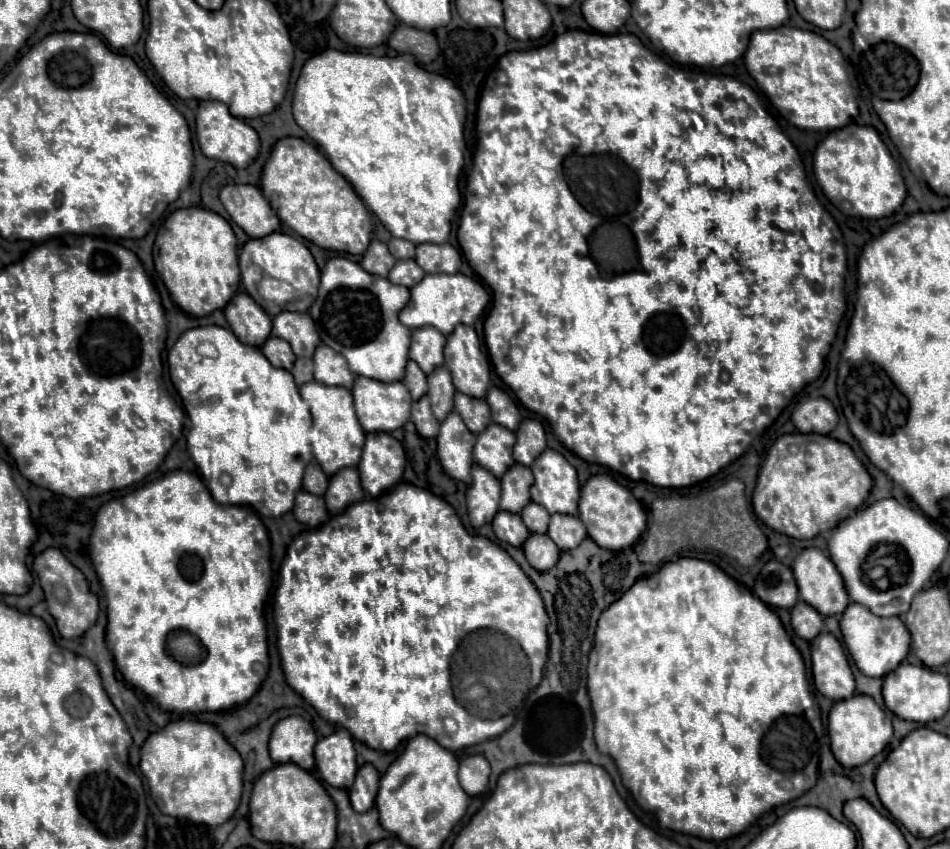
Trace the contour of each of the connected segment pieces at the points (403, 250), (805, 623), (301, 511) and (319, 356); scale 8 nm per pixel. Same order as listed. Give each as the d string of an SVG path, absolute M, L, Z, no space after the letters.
M390 239L388 249L396 259L414 259L416 257L416 245L410 241L404 241L404 239Z
M798 601L792 607L790 615L792 615L794 633L806 641L812 641L824 629L824 621L820 613L816 613L816 609L812 609L810 605L804 605L804 601Z
M300 491L296 495L296 505L294 505L294 517L308 525L308 527L320 527L324 525L324 521L328 521L328 511L324 505L322 497L316 497L312 493L304 493Z
M318 345L314 353L314 379L324 385L336 385L352 389L354 375L348 371L348 363L340 353L328 345Z

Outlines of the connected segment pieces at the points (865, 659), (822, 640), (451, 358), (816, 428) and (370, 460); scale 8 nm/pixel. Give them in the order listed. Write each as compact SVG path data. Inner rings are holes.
M850 603L842 615L840 631L856 667L868 677L884 677L894 671L910 651L910 633L900 617L878 617L860 603Z
M820 633L810 643L810 651L816 689L834 701L852 697L856 685L840 641L830 633Z
M458 325L452 337L448 337L444 347L444 365L460 393L476 399L486 395L490 385L490 363L472 327Z
M824 397L804 399L794 407L792 423L800 433L828 435L836 427L838 415L836 409L832 409L832 403Z
M368 433L358 473L372 497L392 491L404 473L406 455L402 445L388 433Z

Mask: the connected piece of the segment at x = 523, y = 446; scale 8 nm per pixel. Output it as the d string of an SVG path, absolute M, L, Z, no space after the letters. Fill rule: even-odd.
M526 419L520 423L516 431L516 445L514 445L514 461L520 465L530 467L532 461L546 449L546 435L544 427L536 419Z

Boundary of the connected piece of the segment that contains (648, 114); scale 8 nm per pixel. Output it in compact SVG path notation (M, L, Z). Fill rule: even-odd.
M566 31L558 35L554 41L548 45L528 49L528 51L510 51L504 57L498 59L496 67L486 79L480 103L478 103L478 119L476 119L476 153L472 161L472 171L468 175L466 191L464 191L464 209L462 209L462 219L460 219L460 229L458 229L458 243L464 251L464 239L466 239L466 259L470 267L482 277L482 281L492 289L494 295L494 307L484 323L484 342L492 359L492 365L500 379L514 391L514 395L524 403L526 409L534 411L536 415L548 419L554 435L560 439L560 443L570 449L572 453L580 455L588 463L598 463L606 465L612 472L620 473L632 481L646 481L656 487L690 487L696 485L712 475L716 475L720 469L730 465L734 459L738 459L748 445L782 413L782 409L792 401L792 397L810 381L814 381L822 367L824 367L824 357L830 351L832 337L836 337L836 325L840 323L840 317L844 317L844 275L846 275L846 249L844 249L844 239L842 233L832 219L832 215L816 201L814 191L806 183L806 173L802 159L796 151L796 147L790 143L790 139L782 133L778 123L772 119L772 115L766 113L766 109L760 105L756 93L732 79L732 77L700 77L700 79L688 79L688 75L680 69L674 69L672 65L664 63L656 53L646 49L642 41L636 35L630 33L618 33L612 37L604 37L602 33L586 33L586 31ZM636 269L644 269L644 273L636 273ZM588 281L600 281L602 289L584 289Z

